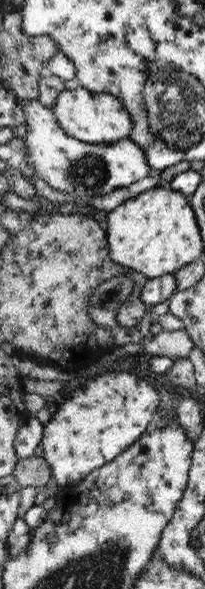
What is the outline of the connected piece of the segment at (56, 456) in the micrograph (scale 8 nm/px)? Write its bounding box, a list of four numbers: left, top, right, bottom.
[43,370,159,488]

